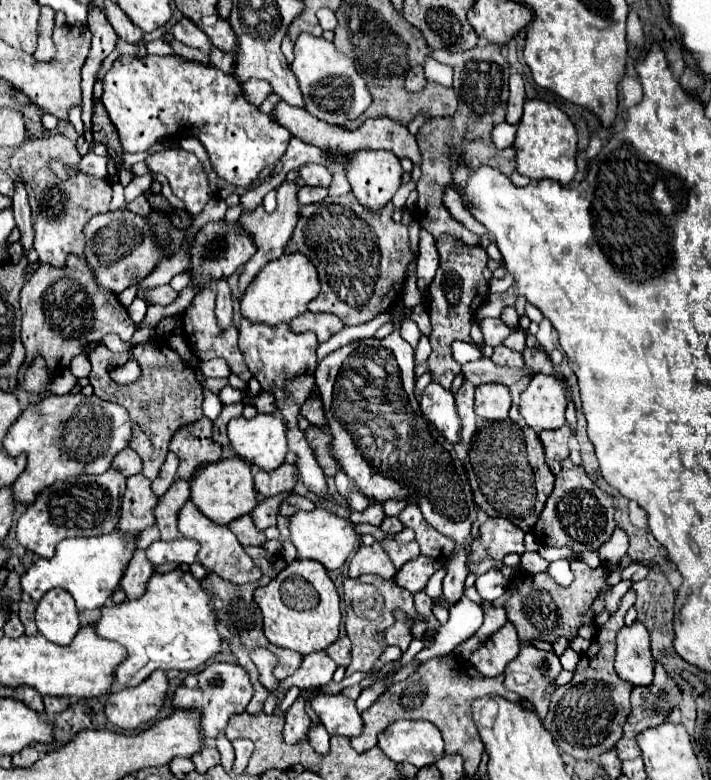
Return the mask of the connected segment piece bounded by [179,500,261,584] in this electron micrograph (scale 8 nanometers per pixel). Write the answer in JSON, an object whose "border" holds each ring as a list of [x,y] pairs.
{"border":[[[191,500],[179,512],[179,532],[181,532],[181,536],[193,538],[201,544],[201,550],[197,554],[197,562],[201,566],[205,566],[209,572],[217,574],[219,578],[229,580],[233,584],[257,582],[261,578],[261,568],[255,566],[251,556],[243,550],[239,540],[235,538],[235,534],[227,526],[221,526],[221,524],[215,524],[213,520],[209,520],[203,512],[199,512],[199,508],[195,508],[195,504]]]}

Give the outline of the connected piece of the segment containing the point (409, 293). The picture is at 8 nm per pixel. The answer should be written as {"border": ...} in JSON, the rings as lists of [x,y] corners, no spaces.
{"border":[[[407,276],[405,288],[403,288],[403,304],[407,308],[413,308],[421,302],[421,292],[417,288],[417,276]]]}

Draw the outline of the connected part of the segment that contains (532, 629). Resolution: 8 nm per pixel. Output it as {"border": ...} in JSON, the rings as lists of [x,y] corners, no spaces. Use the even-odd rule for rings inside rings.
{"border":[[[573,560],[573,572],[575,572],[575,582],[569,588],[561,588],[555,582],[549,580],[549,574],[537,574],[531,578],[521,578],[517,582],[515,594],[503,604],[507,610],[509,622],[517,628],[517,634],[521,642],[531,642],[533,638],[545,640],[545,642],[555,642],[559,636],[575,638],[577,628],[581,624],[595,624],[595,618],[599,612],[603,612],[603,596],[607,592],[605,580],[607,580],[607,570],[591,570],[587,564],[581,560]]]}

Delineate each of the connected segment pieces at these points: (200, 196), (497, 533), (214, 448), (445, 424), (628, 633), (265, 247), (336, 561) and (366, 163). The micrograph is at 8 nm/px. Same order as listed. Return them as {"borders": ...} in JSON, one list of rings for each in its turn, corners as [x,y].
{"borders":[[[[171,148],[155,152],[145,158],[147,166],[155,174],[165,174],[171,190],[185,202],[187,212],[197,216],[211,200],[211,188],[201,162],[183,148]]],[[[487,518],[479,536],[471,540],[469,560],[473,564],[483,560],[503,560],[507,554],[523,554],[525,532],[505,518]]],[[[203,418],[187,428],[175,432],[169,450],[179,458],[179,470],[175,480],[189,480],[201,466],[217,462],[221,458],[221,446],[211,438],[213,422]]],[[[431,382],[421,396],[421,412],[451,444],[459,440],[459,416],[455,408],[455,398],[449,390]]],[[[639,622],[623,626],[617,634],[615,654],[615,670],[619,678],[631,682],[633,686],[647,686],[653,680],[653,664],[647,628]]],[[[283,182],[283,184],[279,186],[279,190],[277,190],[277,208],[275,208],[275,212],[267,214],[267,212],[263,210],[263,206],[259,206],[259,208],[255,208],[251,214],[249,214],[249,212],[241,214],[241,220],[239,220],[239,222],[243,224],[243,228],[247,230],[247,234],[251,236],[251,240],[255,240],[255,248],[257,248],[257,252],[255,252],[255,254],[251,256],[251,260],[243,266],[243,272],[241,272],[241,276],[239,276],[239,292],[241,292],[241,294],[245,292],[245,288],[249,286],[249,282],[255,278],[255,274],[257,274],[267,262],[279,258],[279,256],[285,252],[285,244],[287,244],[287,240],[291,238],[291,234],[293,234],[293,230],[295,230],[295,224],[297,224],[297,208],[299,208],[299,204],[297,204],[297,190],[299,190],[299,182]]],[[[315,508],[313,512],[297,512],[295,516],[289,518],[289,530],[291,530],[291,542],[295,544],[299,556],[317,560],[327,570],[339,570],[345,564],[351,550],[359,546],[359,534],[353,530],[353,524],[323,508]]],[[[359,150],[345,164],[355,198],[371,210],[381,210],[401,186],[403,168],[387,150]]]]}

